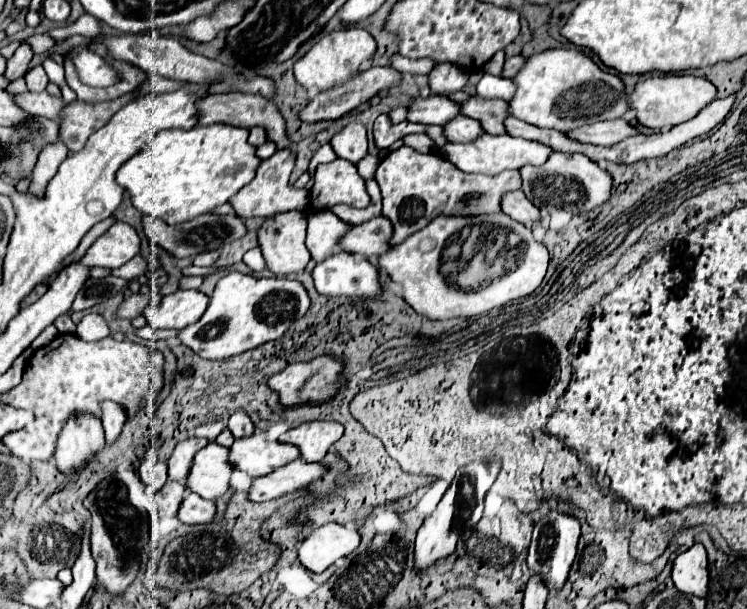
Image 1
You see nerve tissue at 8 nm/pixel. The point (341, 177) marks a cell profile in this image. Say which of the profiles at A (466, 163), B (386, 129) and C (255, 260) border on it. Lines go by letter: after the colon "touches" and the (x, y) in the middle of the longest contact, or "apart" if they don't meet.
A: apart
B: apart
C: apart

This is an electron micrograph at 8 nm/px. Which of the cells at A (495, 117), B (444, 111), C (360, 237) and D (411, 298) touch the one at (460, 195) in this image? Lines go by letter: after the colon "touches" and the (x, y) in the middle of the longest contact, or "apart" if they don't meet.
A: apart
B: apart
C: touches (390, 229)
D: touches (444, 214)

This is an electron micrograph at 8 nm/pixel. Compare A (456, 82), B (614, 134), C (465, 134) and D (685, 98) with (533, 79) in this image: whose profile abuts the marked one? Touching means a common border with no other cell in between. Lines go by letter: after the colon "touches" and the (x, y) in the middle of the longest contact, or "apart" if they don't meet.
A: apart
B: touches (592, 123)
C: apart
D: touches (626, 102)

